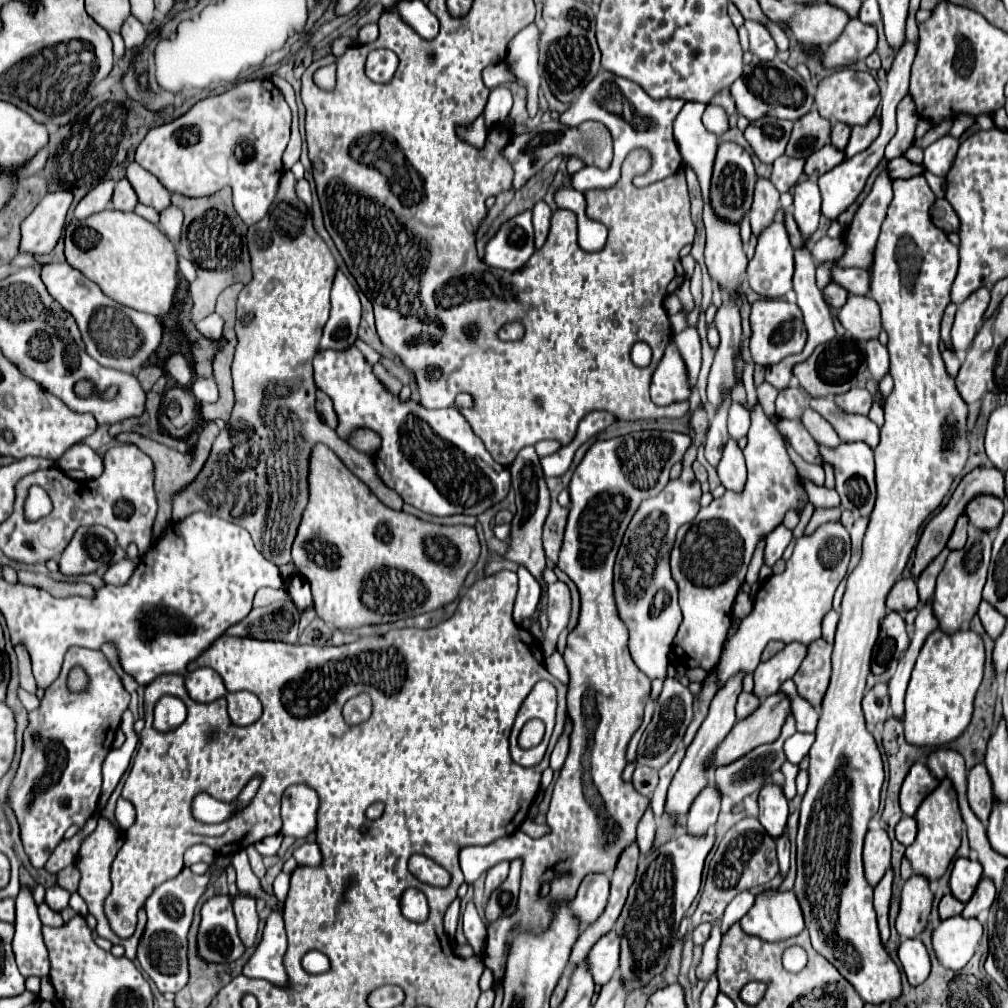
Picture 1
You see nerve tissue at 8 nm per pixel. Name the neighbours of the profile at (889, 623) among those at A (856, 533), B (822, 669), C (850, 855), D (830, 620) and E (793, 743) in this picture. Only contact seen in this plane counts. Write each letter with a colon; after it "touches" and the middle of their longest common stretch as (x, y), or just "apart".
A: apart
B: apart
C: touches (879, 628)
D: apart
E: apart

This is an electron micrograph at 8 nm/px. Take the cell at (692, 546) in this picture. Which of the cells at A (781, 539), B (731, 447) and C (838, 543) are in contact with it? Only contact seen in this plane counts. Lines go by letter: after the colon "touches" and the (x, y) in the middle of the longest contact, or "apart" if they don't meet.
A: touches (773, 529)
B: touches (745, 475)
C: touches (721, 651)

